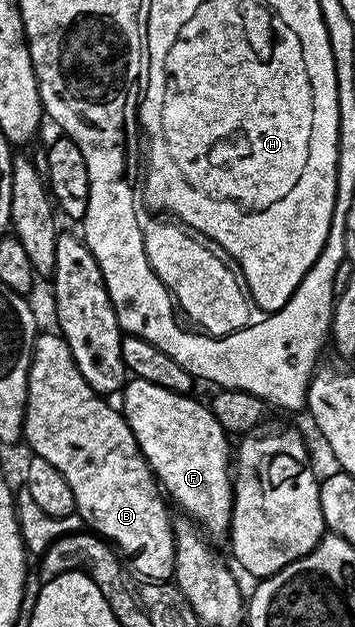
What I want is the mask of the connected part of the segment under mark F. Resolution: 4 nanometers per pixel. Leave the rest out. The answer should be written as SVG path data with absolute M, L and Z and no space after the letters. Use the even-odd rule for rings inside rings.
M142 378L129 380L122 390L123 397L123 415L163 492L171 500L173 497L184 508L181 510L191 517L205 534L227 534L232 524L234 500L234 477L230 472L230 466L234 461L234 449L231 444L228 446L229 434L219 425L211 408L205 402L203 405L202 402L195 401L192 395L175 393Z

